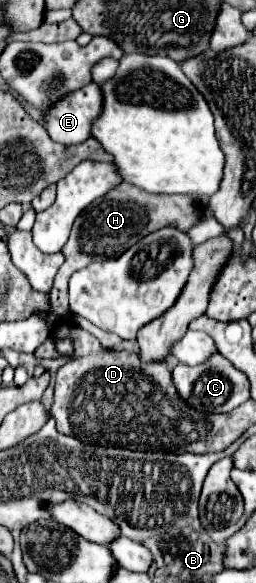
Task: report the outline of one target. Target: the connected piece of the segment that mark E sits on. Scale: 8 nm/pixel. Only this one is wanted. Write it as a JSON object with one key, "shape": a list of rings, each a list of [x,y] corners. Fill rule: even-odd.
{"shape":[[[89,83],[73,95],[65,95],[45,111],[43,127],[61,145],[83,143],[91,135],[91,123],[101,113],[101,87]]]}

